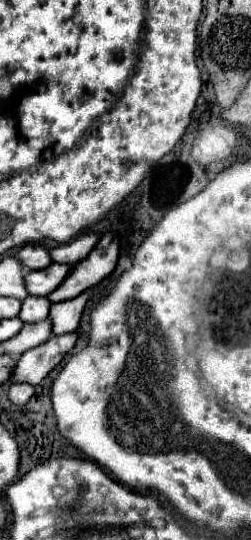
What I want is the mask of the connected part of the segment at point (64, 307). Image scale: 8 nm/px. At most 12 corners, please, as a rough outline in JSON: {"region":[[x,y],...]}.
{"region":[[92,292],[52,304],[56,336],[78,330]]}

